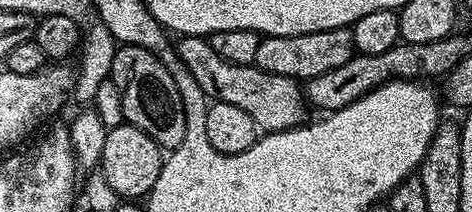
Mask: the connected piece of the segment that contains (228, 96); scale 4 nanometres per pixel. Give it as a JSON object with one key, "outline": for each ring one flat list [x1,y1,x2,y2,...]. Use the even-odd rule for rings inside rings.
{"outline":[[179,36,177,51,179,61,186,66,189,74,193,74,193,78,197,78,197,86,205,90,207,97,215,102,229,102,229,106,245,110,245,114,249,114,249,118,253,118,253,122,264,133,298,128,308,119,309,105,300,81,281,74,269,74,254,64,225,62,225,58,213,50,210,39,202,36]]}

